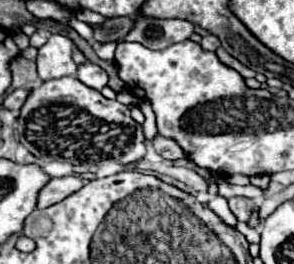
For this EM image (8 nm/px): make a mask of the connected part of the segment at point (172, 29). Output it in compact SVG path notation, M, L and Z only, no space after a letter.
M138 19L136 27L126 35L126 41L140 43L148 49L166 49L174 43L186 41L194 33L194 25L182 19Z

